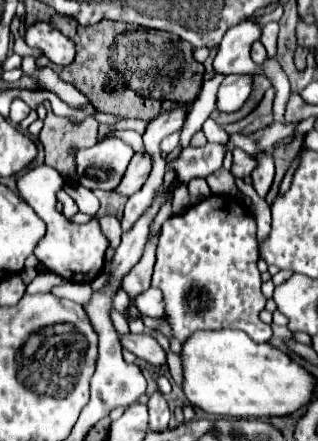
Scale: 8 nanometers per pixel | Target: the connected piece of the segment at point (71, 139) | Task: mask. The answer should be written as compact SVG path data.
M44 100L44 106L48 116L44 120L42 132L38 134L38 140L44 146L44 162L46 166L58 170L66 184L78 184L76 152L98 142L98 122L88 118L82 124L72 124L70 120L56 116L48 100Z

